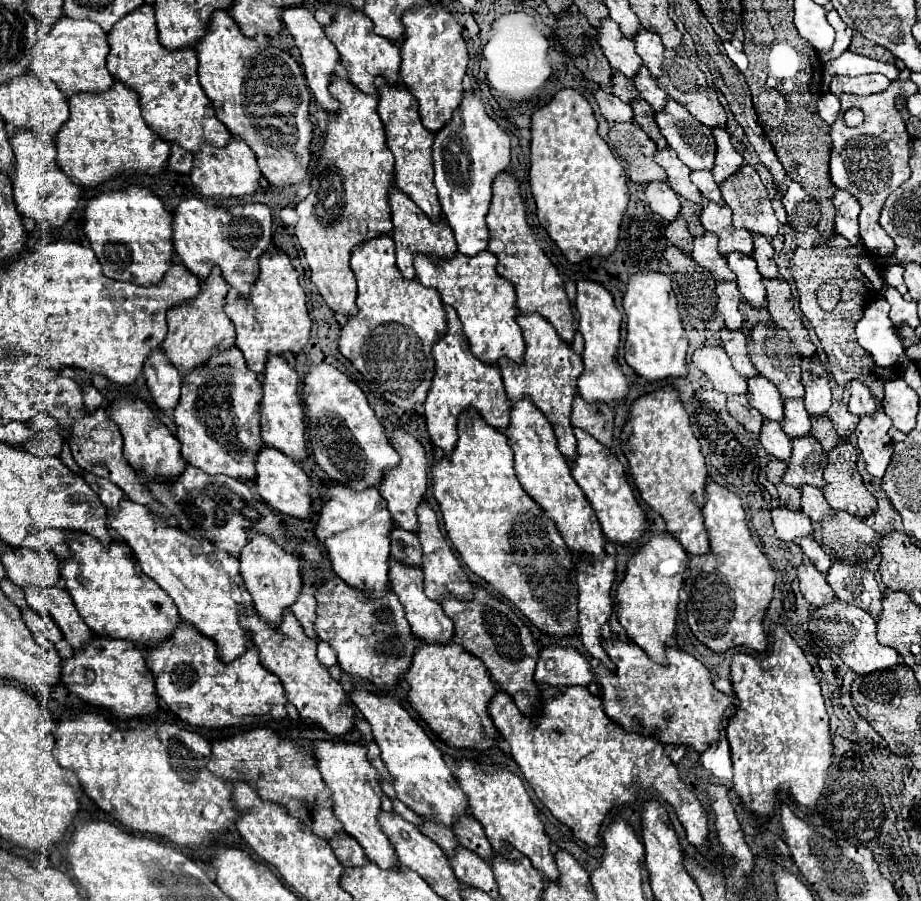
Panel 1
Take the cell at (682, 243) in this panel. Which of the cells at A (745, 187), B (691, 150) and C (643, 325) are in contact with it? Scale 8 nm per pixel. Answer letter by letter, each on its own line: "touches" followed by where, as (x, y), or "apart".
A: apart
B: apart
C: apart

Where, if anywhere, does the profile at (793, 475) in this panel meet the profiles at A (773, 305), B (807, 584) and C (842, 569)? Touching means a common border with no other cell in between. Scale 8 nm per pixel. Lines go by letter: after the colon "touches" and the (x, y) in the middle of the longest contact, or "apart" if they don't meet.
A: apart
B: apart
C: apart

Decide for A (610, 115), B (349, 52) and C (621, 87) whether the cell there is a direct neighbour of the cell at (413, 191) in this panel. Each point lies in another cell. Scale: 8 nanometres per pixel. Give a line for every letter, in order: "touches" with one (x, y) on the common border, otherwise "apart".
A: apart
B: touches (384, 81)
C: apart

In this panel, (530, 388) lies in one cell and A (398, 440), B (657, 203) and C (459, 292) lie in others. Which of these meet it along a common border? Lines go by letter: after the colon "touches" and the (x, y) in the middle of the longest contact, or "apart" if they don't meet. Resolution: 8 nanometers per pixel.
A: apart
B: apart
C: touches (524, 346)

